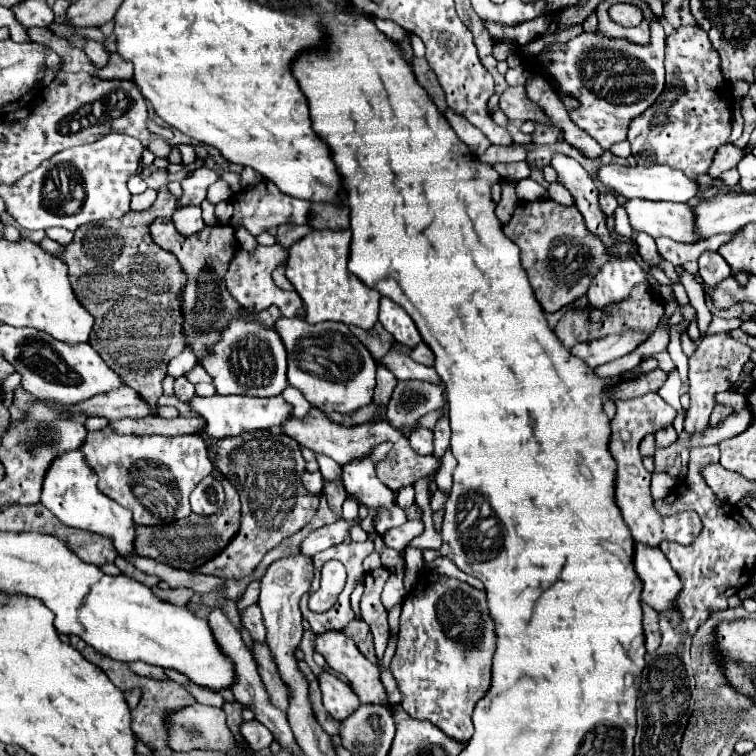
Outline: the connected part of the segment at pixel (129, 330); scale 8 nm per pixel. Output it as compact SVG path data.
M164 188L158 190L156 202L142 212L130 210L126 216L118 220L106 220L98 224L84 224L74 232L72 244L60 254L60 258L70 268L70 284L80 300L80 304L94 316L94 328L90 332L90 346L102 356L102 360L120 374L126 386L134 388L140 398L154 412L158 406L158 398L162 396L162 380L166 376L166 364L170 358L178 356L184 350L182 340L182 314L178 308L178 292L186 282L186 274L182 272L174 254L162 250L150 238L152 220L164 216L170 218L176 212L176 196Z

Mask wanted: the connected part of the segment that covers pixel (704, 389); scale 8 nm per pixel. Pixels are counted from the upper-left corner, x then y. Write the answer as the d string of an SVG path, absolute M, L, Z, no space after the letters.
M726 332L710 334L710 336L702 338L702 342L698 344L698 350L694 352L694 356L690 356L688 378L690 378L690 400L692 402L690 402L688 414L684 418L686 434L698 434L698 432L702 434L708 428L708 418L712 414L712 408L716 406L714 394L730 390L730 386L738 382L738 374L740 374L742 366L750 360L750 352L752 352L750 346L734 342Z

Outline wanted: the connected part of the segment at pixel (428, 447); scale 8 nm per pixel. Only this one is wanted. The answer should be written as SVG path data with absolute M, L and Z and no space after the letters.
M416 428L408 436L410 446L418 454L432 454L432 430L426 428Z

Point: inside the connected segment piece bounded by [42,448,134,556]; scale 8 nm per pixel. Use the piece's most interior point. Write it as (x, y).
(69, 491)

